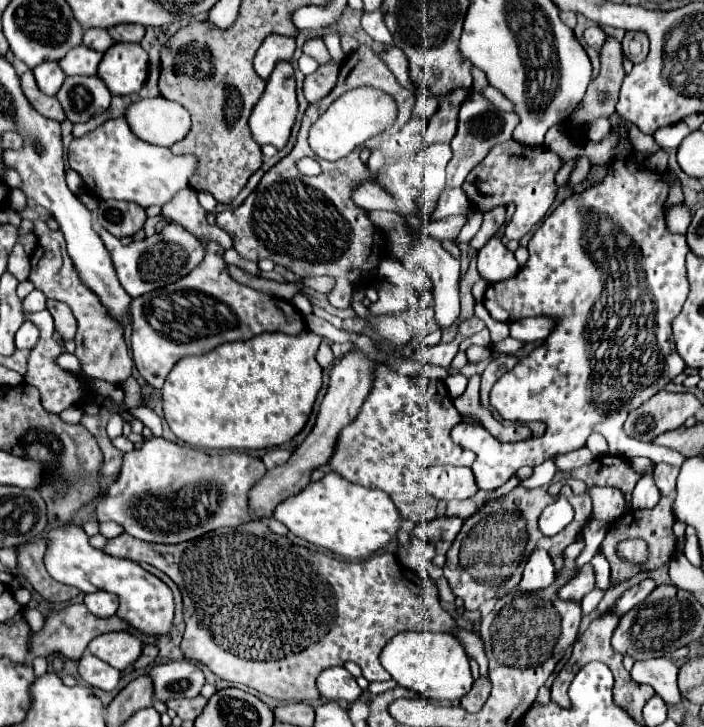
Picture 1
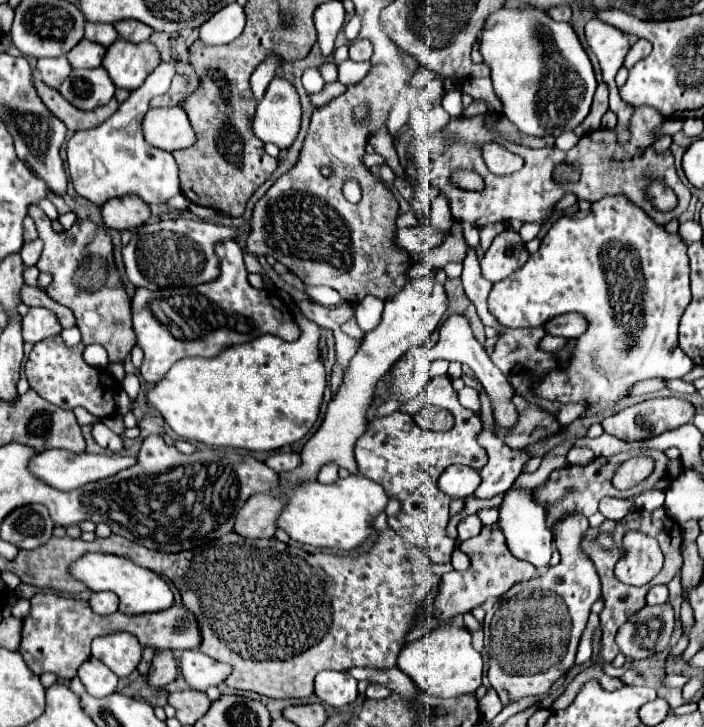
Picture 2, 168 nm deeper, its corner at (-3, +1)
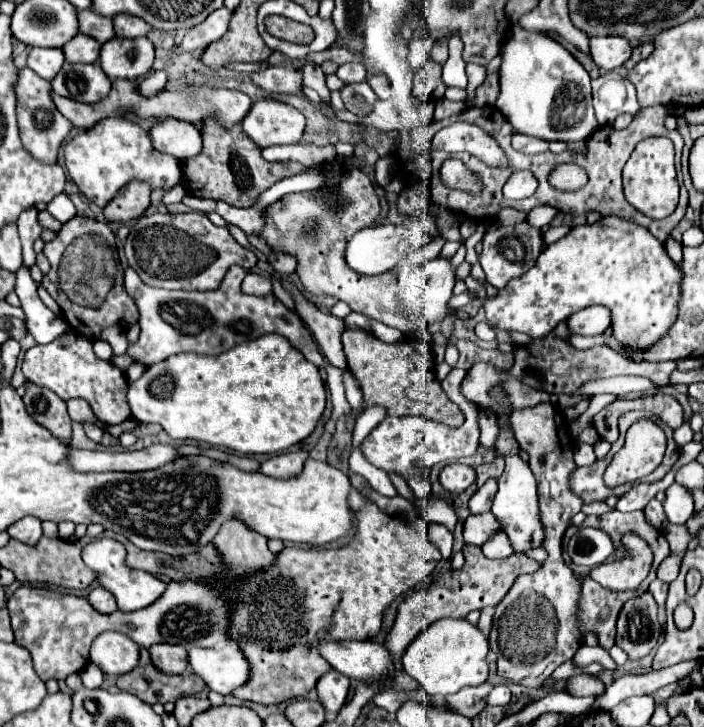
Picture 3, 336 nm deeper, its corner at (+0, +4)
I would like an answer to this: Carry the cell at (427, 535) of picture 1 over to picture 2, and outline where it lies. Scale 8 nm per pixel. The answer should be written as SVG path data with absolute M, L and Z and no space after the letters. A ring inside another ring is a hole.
M476 514L464 518L464 520L458 524L458 536L460 536L460 540L474 538L474 536L480 534L480 530L482 530L482 522L480 522L480 518L478 518Z

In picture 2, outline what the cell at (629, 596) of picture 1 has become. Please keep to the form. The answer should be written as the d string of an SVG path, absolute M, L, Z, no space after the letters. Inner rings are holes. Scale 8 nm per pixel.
M668 586L650 588L646 600L648 600L648 604L664 604L664 602L668 602Z

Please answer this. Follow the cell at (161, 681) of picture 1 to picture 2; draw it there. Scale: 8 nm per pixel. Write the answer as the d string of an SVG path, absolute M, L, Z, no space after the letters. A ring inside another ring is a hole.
M184 650L180 668L182 668L182 674L184 674L186 682L190 684L190 688L202 690L202 692L210 686L222 684L228 678L228 674L232 672L232 666L212 660L210 656L206 656L200 650Z

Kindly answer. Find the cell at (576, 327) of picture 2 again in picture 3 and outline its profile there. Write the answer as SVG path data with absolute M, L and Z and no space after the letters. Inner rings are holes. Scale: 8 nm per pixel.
M585 307L573 313L567 321L571 333L577 335L601 335L609 327L609 309L605 307Z

